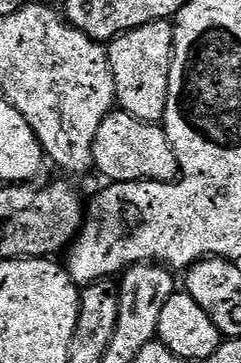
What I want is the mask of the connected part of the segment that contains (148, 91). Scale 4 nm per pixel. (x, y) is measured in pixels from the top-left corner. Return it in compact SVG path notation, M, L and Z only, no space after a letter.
M153 20L150 24L124 32L108 45L107 51L120 111L148 124L164 121L169 71L173 65L173 24L169 20Z

